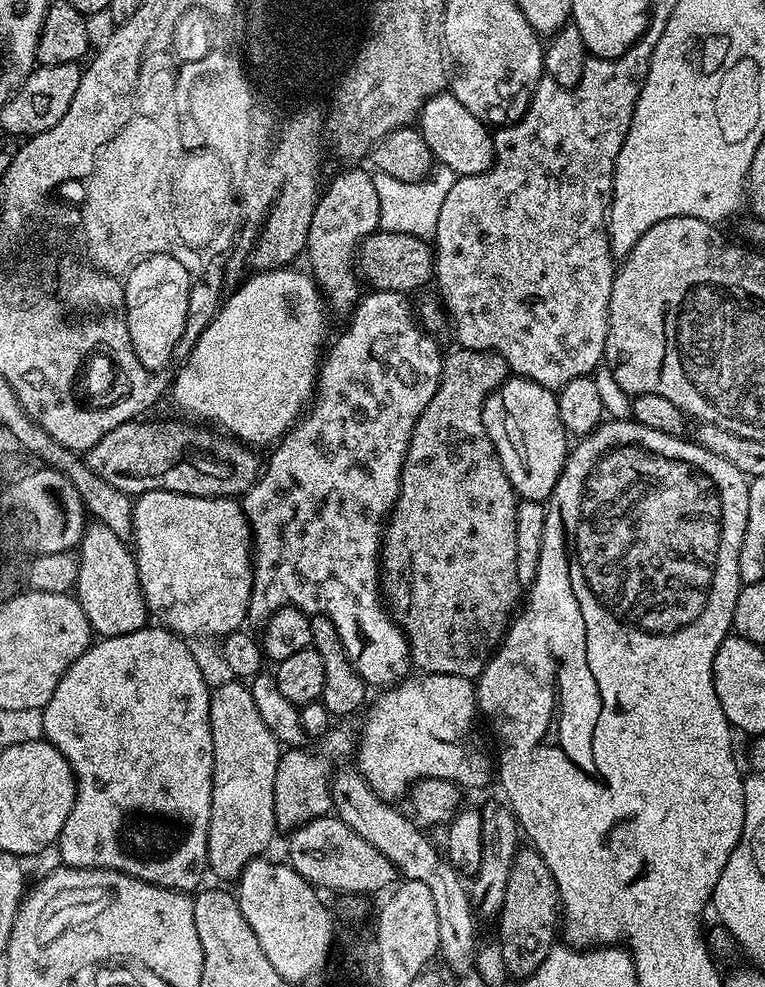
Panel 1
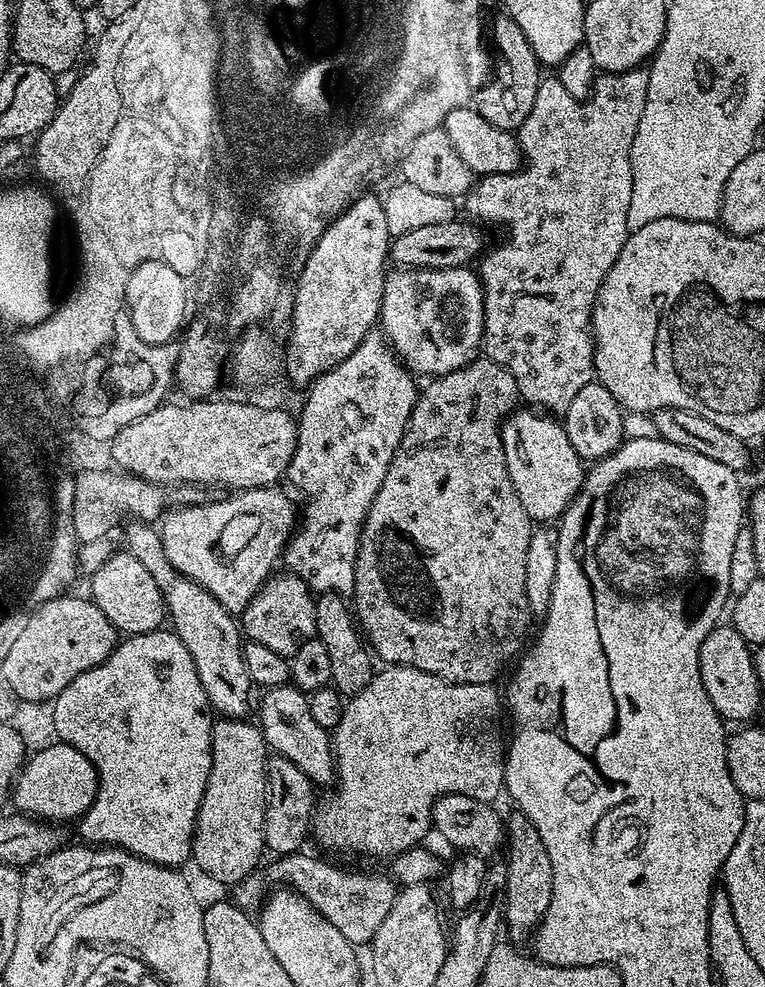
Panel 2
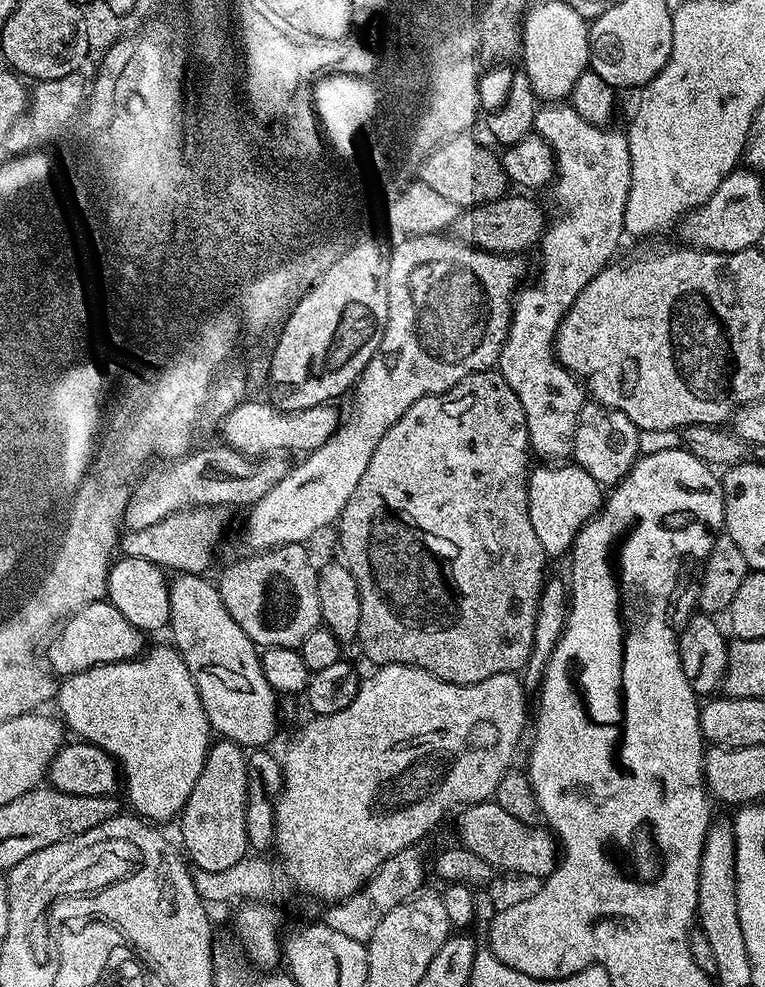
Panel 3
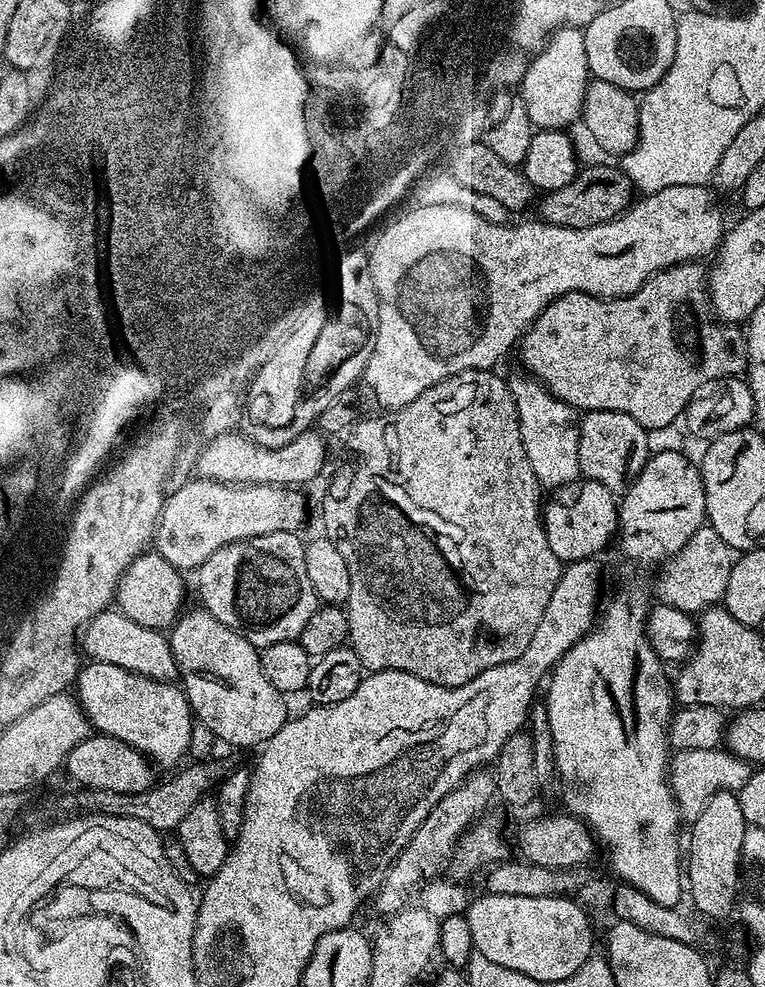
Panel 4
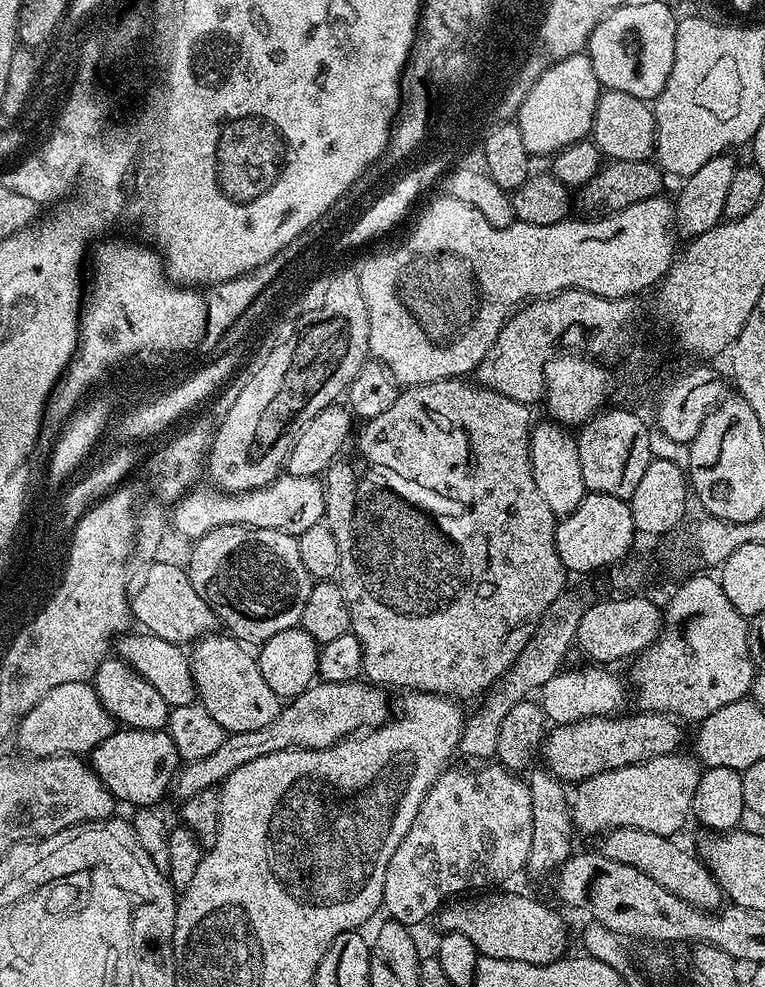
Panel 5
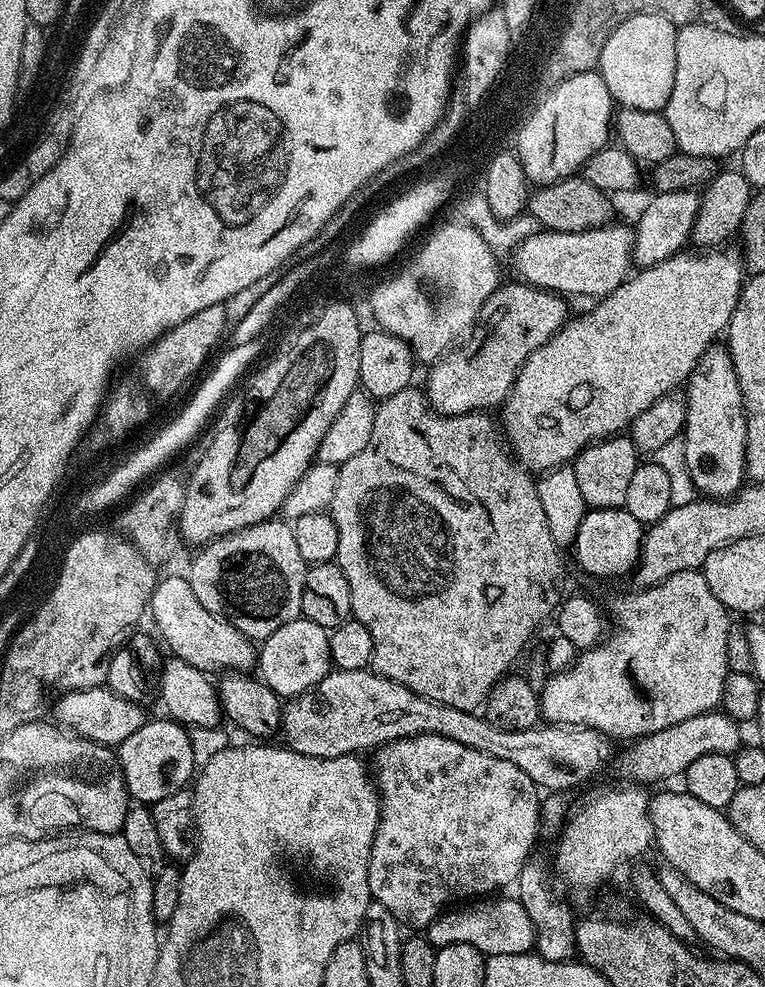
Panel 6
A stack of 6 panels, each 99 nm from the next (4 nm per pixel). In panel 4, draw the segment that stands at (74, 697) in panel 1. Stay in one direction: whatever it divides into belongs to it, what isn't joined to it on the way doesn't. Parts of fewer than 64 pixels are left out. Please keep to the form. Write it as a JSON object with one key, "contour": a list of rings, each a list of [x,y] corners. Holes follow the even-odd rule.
{"contour":[[[88,662],[81,667],[80,675],[77,676],[74,685],[74,692],[80,705],[84,707],[89,725],[97,733],[113,736],[126,742],[126,746],[130,746],[142,753],[143,756],[148,757],[153,765],[161,764],[164,768],[173,767],[172,769],[175,769],[181,763],[179,760],[187,754],[188,747],[192,744],[192,724],[194,725],[192,707],[184,699],[183,687],[177,686],[175,683],[151,680],[145,676],[134,674],[122,666]]]}

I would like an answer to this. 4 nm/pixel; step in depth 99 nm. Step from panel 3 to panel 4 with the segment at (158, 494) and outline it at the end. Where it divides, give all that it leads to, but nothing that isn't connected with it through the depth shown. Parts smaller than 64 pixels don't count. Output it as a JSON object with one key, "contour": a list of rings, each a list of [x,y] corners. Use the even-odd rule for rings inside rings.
{"contour":[[[309,430],[298,434],[298,438],[294,438],[290,442],[286,442],[286,446],[278,446],[277,448],[261,448],[255,440],[247,435],[241,434],[239,431],[230,431],[222,434],[218,438],[214,438],[201,452],[201,456],[197,460],[196,472],[203,479],[216,480],[218,483],[226,484],[271,484],[281,486],[302,486],[300,484],[308,484],[320,471],[324,468],[324,459],[328,456],[328,448],[324,445],[325,437],[319,431]]]}

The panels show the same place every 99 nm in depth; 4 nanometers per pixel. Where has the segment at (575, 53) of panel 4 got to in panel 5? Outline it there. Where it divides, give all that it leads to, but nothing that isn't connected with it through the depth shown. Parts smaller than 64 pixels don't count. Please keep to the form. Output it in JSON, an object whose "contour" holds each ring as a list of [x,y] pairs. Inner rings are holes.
{"contour":[[[577,54],[549,63],[545,72],[534,82],[514,121],[520,128],[529,157],[551,158],[566,146],[585,139],[592,131],[594,110],[601,91],[601,82],[594,74],[594,66],[588,55]]]}

